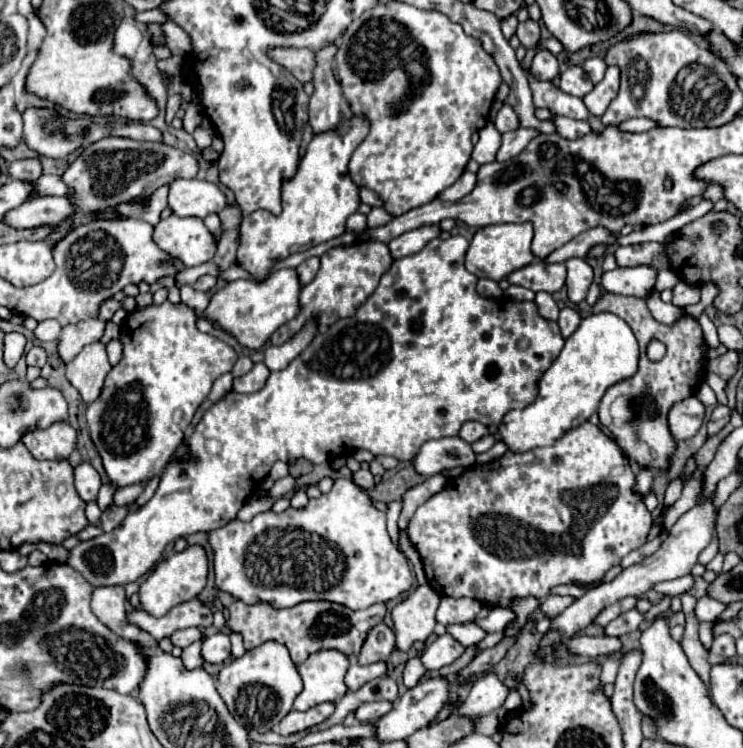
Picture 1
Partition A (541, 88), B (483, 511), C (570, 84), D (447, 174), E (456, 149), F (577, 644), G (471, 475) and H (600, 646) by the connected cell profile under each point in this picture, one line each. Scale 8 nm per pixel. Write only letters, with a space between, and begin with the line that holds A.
A
B G
C
D E
F H

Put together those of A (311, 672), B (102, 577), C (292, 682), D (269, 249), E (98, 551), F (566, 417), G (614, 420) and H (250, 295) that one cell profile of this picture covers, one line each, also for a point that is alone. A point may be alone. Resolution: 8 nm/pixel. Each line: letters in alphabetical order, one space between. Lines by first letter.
A
B E
C
D
F
G
H

